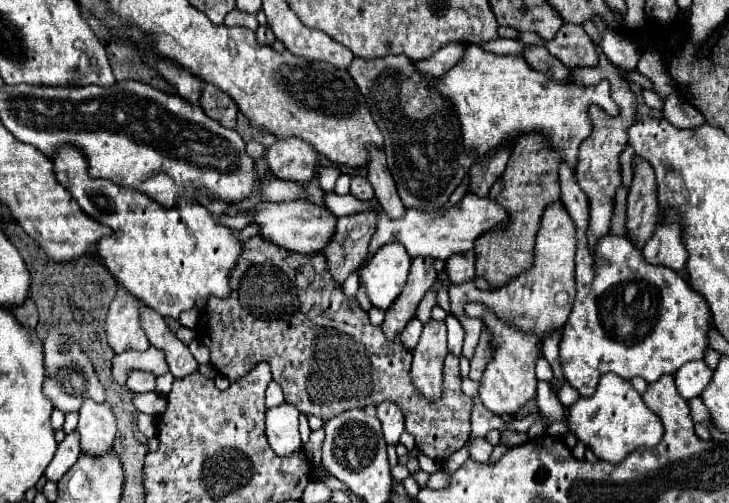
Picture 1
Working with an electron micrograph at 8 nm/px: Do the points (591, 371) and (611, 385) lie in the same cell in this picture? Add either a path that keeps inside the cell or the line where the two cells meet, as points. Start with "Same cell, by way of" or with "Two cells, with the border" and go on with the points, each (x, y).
Two cells, with the border (580, 397), (582, 399), (589, 399), (591, 396), (594, 396), (599, 380), (608, 373), (615, 373), (622, 379), (630, 381)

